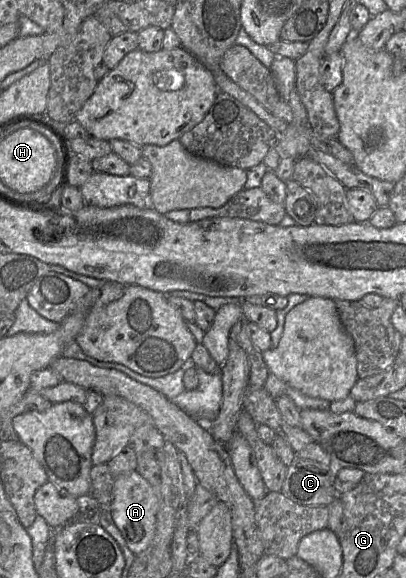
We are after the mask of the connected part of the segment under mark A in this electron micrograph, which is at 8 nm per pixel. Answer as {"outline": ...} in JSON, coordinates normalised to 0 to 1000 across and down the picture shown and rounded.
{"outline":[[[337,813],[286,824],[271,869],[276,896],[333,960],[355,955],[377,934],[392,872],[389,855]]]}

